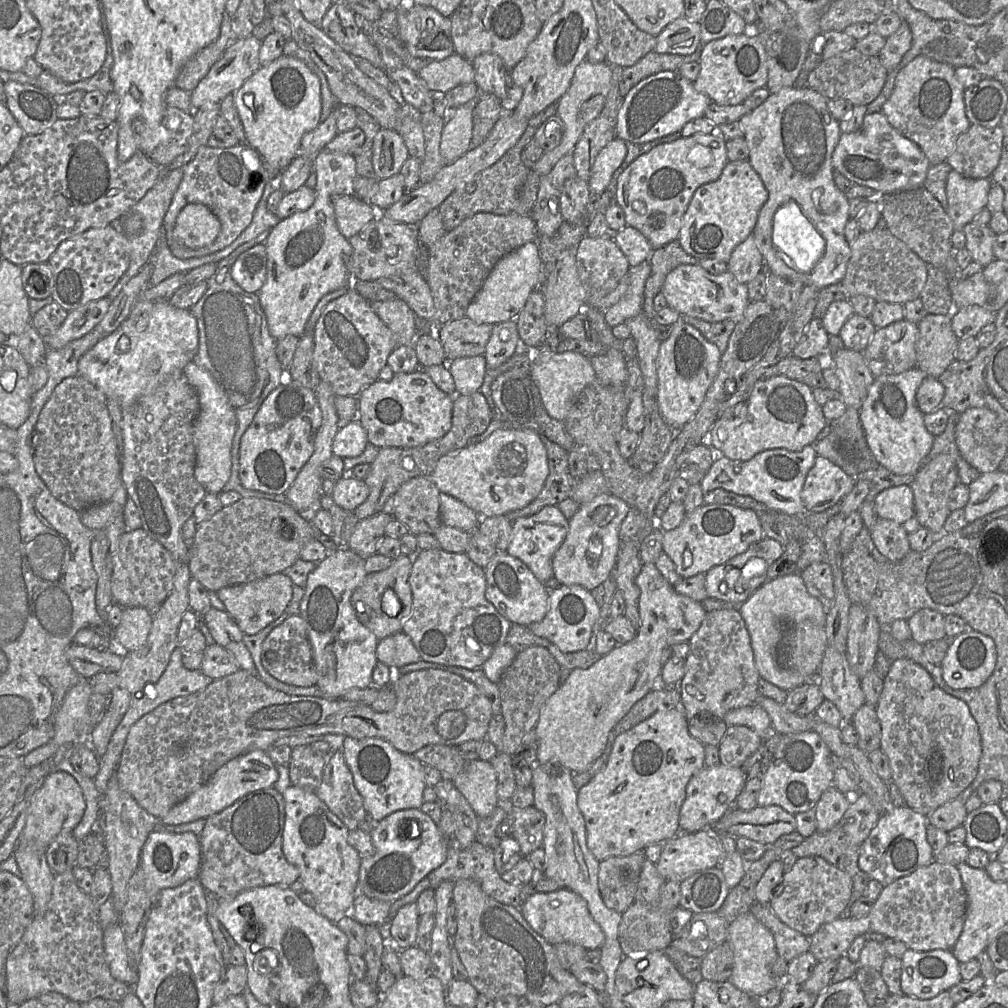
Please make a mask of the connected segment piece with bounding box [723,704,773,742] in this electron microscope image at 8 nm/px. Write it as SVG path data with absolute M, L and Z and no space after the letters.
M758 704L730 710L723 718L727 726L739 725L752 729L762 740L773 734L771 720L766 711Z

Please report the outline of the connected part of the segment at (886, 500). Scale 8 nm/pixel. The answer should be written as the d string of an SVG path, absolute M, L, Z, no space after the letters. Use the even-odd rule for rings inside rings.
M910 485L881 491L874 499L877 517L903 525L914 516L914 497Z

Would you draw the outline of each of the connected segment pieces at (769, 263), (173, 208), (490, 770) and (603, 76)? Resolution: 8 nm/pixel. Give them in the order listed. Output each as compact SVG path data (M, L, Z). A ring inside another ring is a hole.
M808 86L784 87L775 93L770 93L762 104L739 119L749 150L748 161L768 191L768 199L759 212L752 232L756 246L764 260L764 269L789 281L800 282L804 286L814 286L819 290L842 282L851 255L851 249L844 235L845 226L849 220L849 202L833 180L832 154L839 141L841 131L839 121L834 119L828 111L827 102L826 97ZM789 200L794 200L799 204L824 240L824 251L821 258L805 274L798 269L792 269L772 243L774 214L780 206Z
M246 143L229 148L202 146L194 158L184 166L182 180L163 217L162 233L172 254L179 259L198 258L230 245L249 226L265 183L261 174L261 157ZM191 203L204 204L220 222L220 232L216 239L201 248L188 248L173 238L173 229L179 212Z
M467 761L452 782L479 818L490 816L498 805L497 775L490 761Z
M584 60L576 67L568 89L558 100L556 114L564 123L562 139L553 150L545 152L542 158L529 170L525 183L532 173L540 177L547 175L562 156L572 152L586 125L595 119L605 106L607 94L612 86L613 69L614 67L606 61L594 64Z

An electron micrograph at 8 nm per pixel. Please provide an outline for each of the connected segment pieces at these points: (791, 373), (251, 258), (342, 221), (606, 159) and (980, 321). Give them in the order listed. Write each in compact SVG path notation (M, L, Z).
M793 354L789 355L777 364L764 368L760 380L777 376L783 376L804 383L811 389L827 388L817 357L800 359Z
M256 244L238 256L231 277L246 292L258 293L266 279L266 262L265 244Z
M355 195L338 196L333 206L337 228L346 239L359 233L379 215L379 212L369 202Z
M614 137L598 153L588 180L590 194L602 192L607 188L614 171L624 161L626 153L626 142L618 137Z
M978 305L961 308L952 317L953 331L959 341L976 337L983 327L995 323L996 314Z

